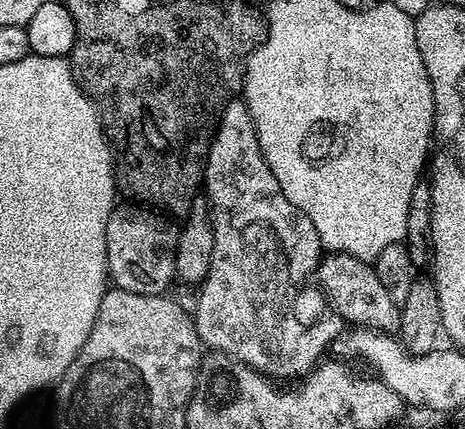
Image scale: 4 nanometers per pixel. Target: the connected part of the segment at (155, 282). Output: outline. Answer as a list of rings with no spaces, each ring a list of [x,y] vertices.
[[[143,204],[117,205],[106,224],[106,256],[111,281],[135,294],[164,294],[176,278],[176,249],[180,235],[163,213]]]

